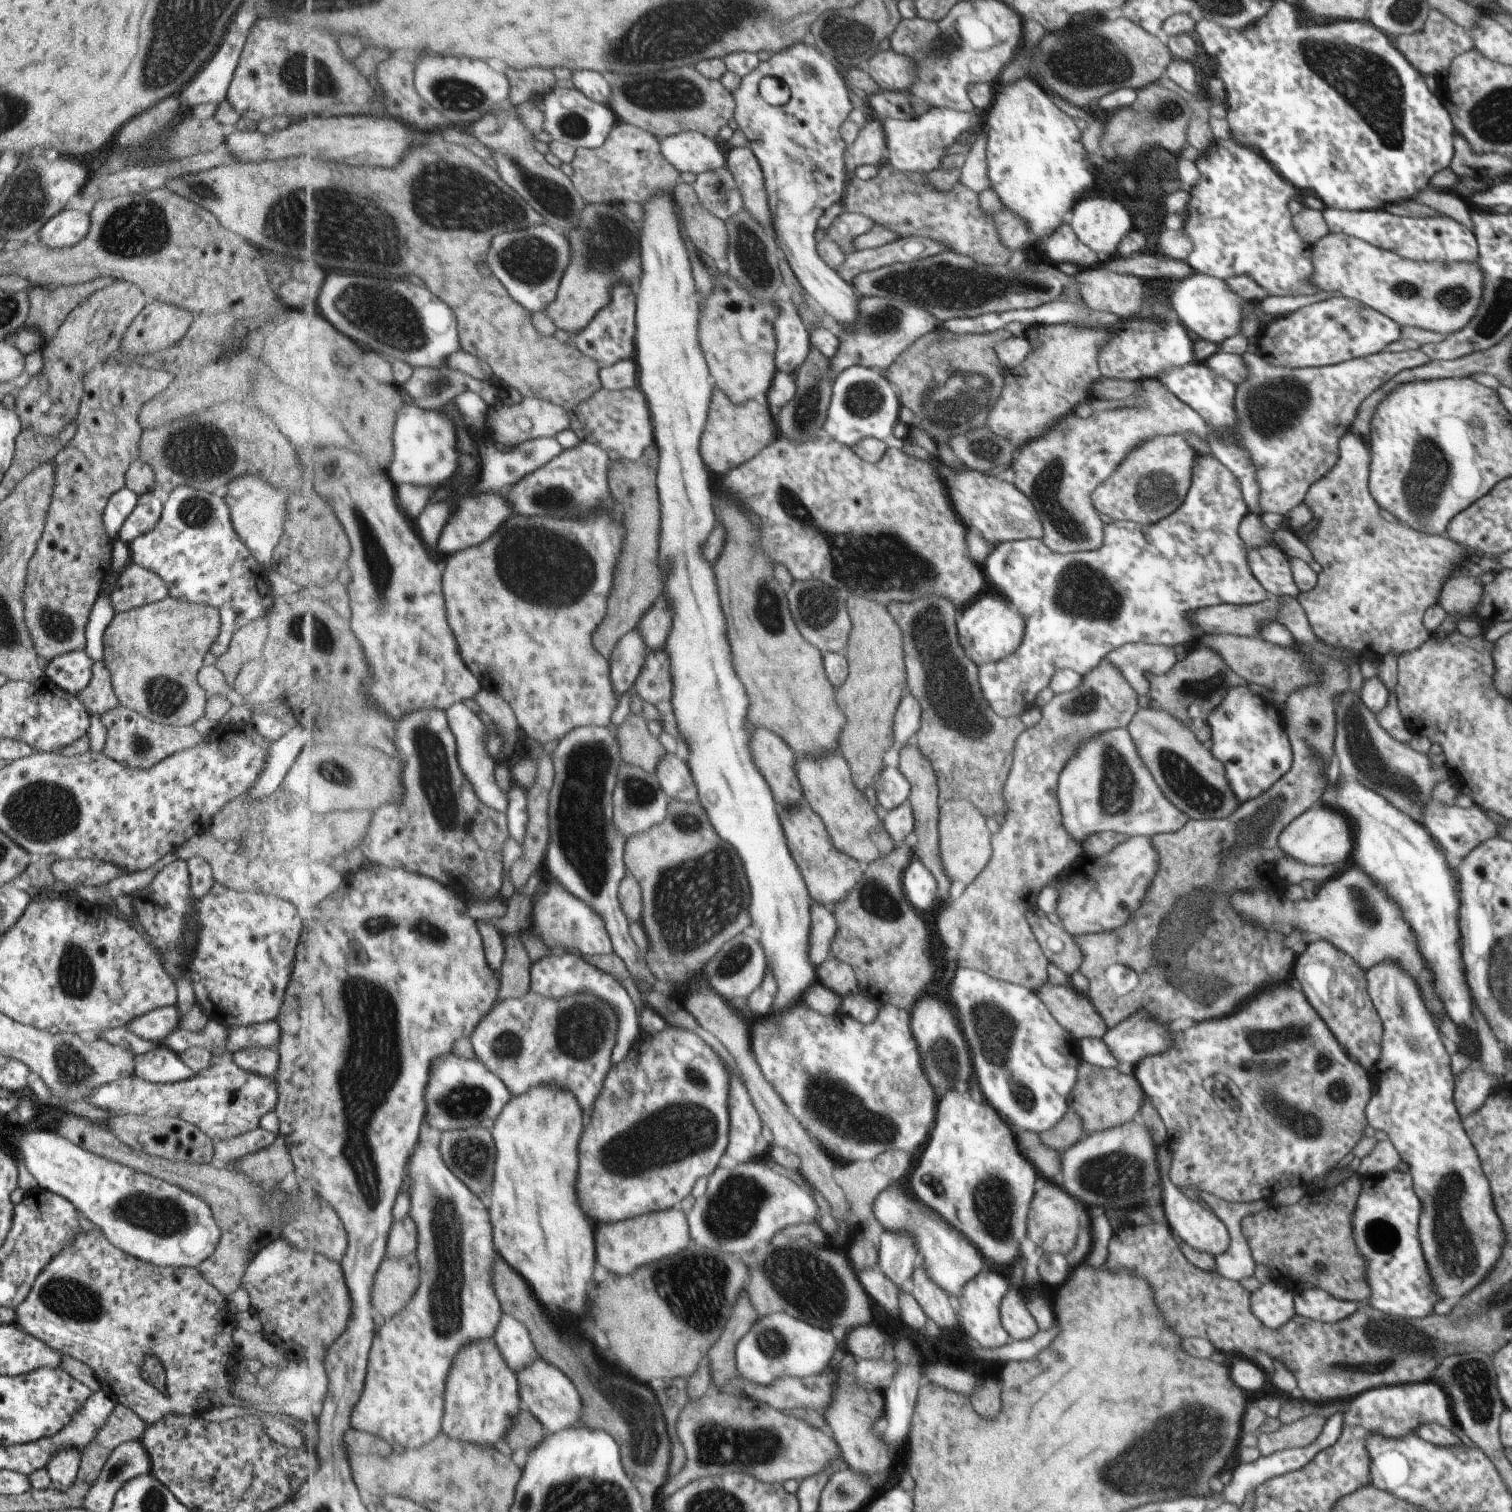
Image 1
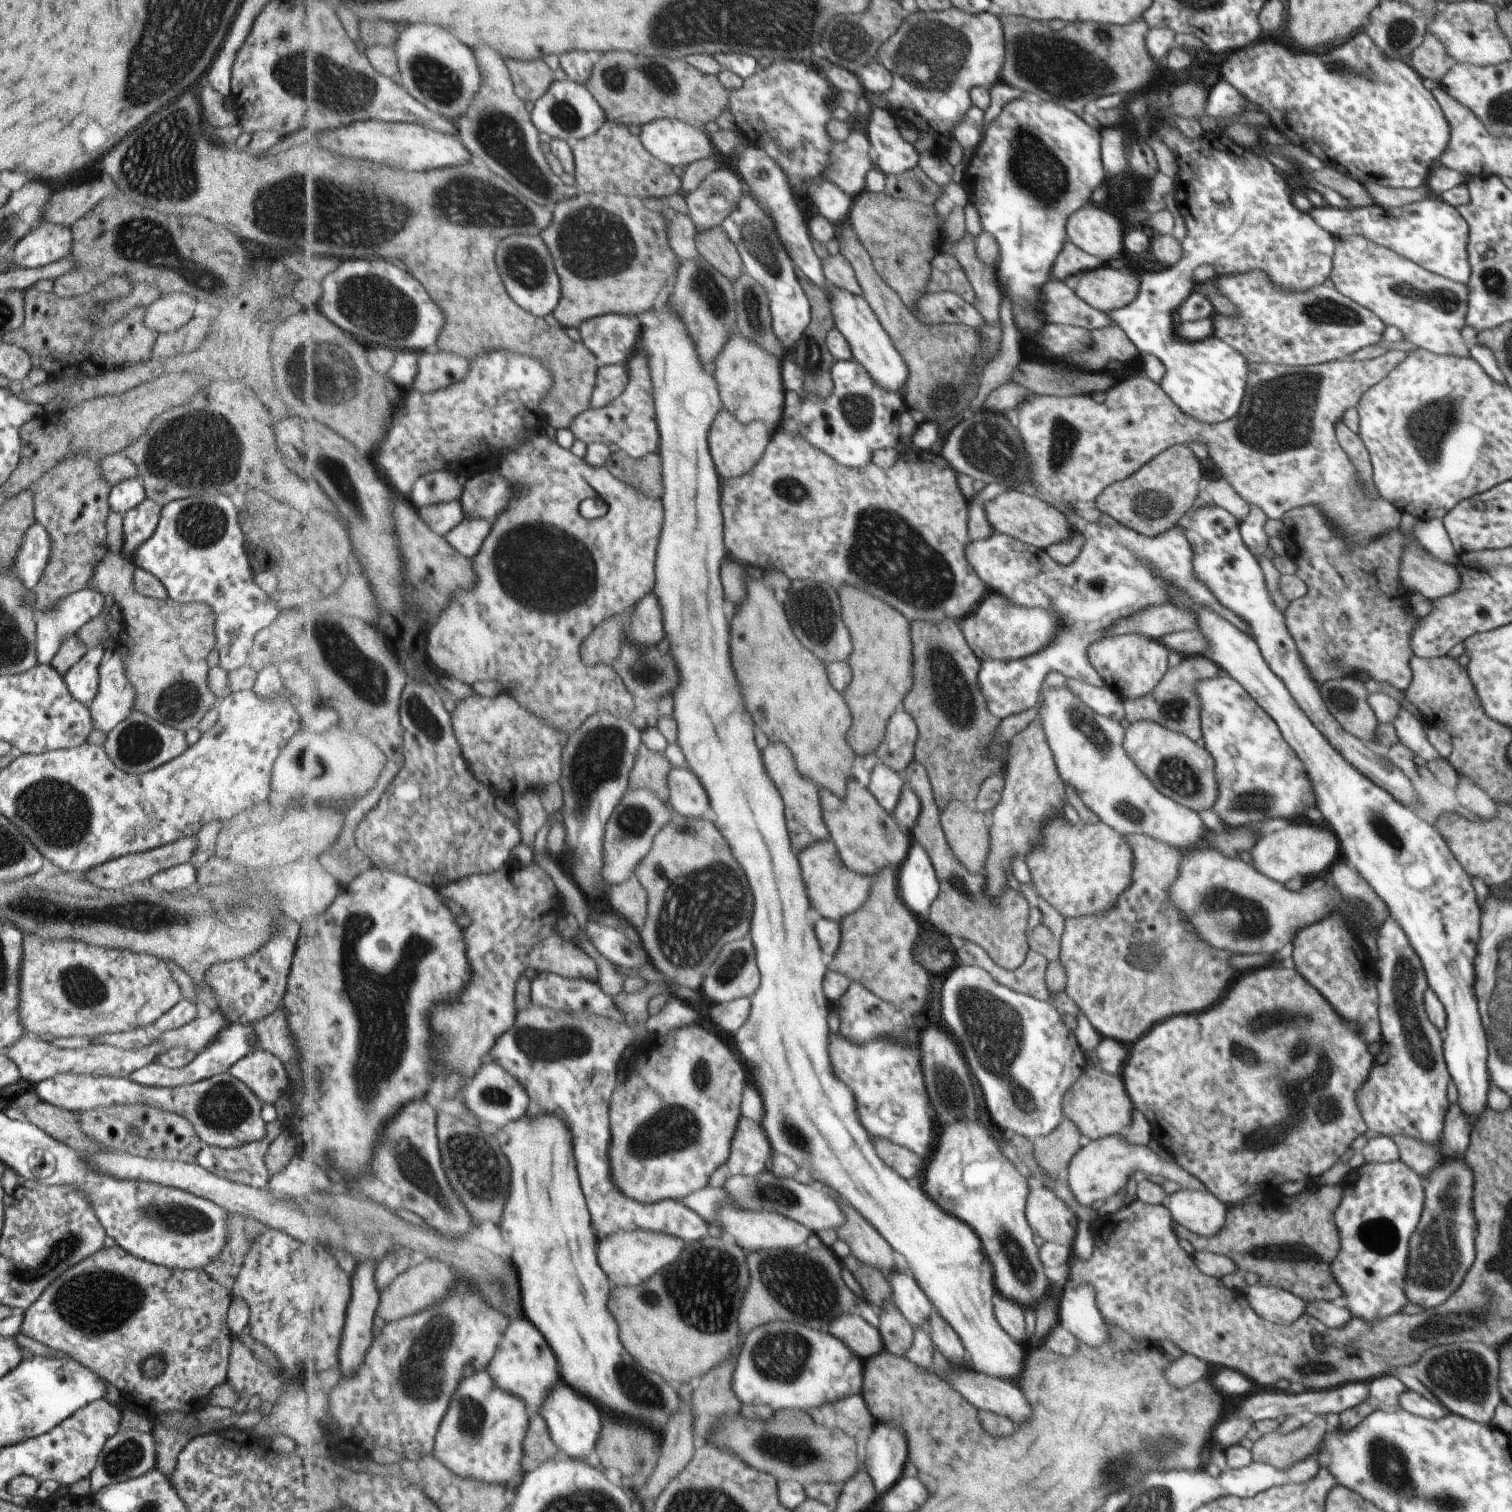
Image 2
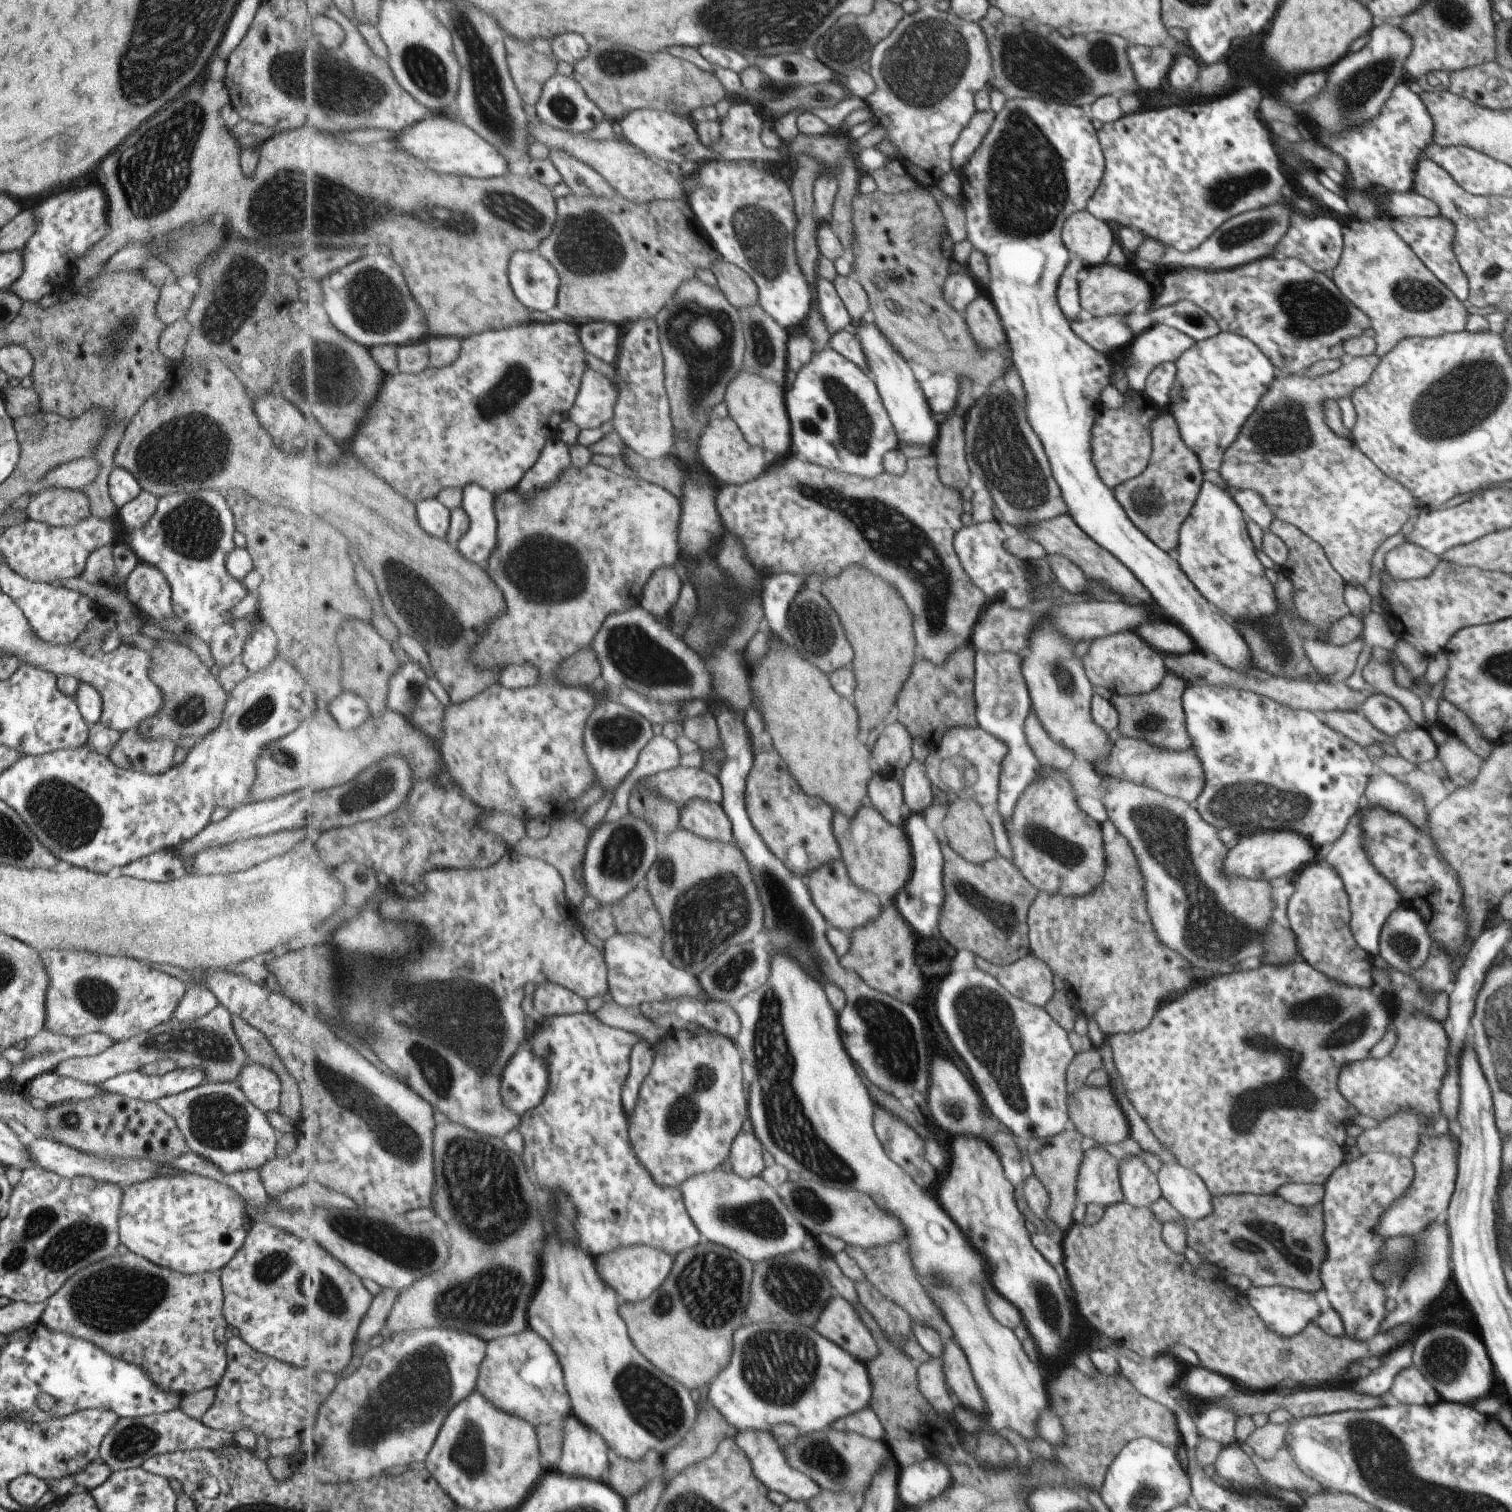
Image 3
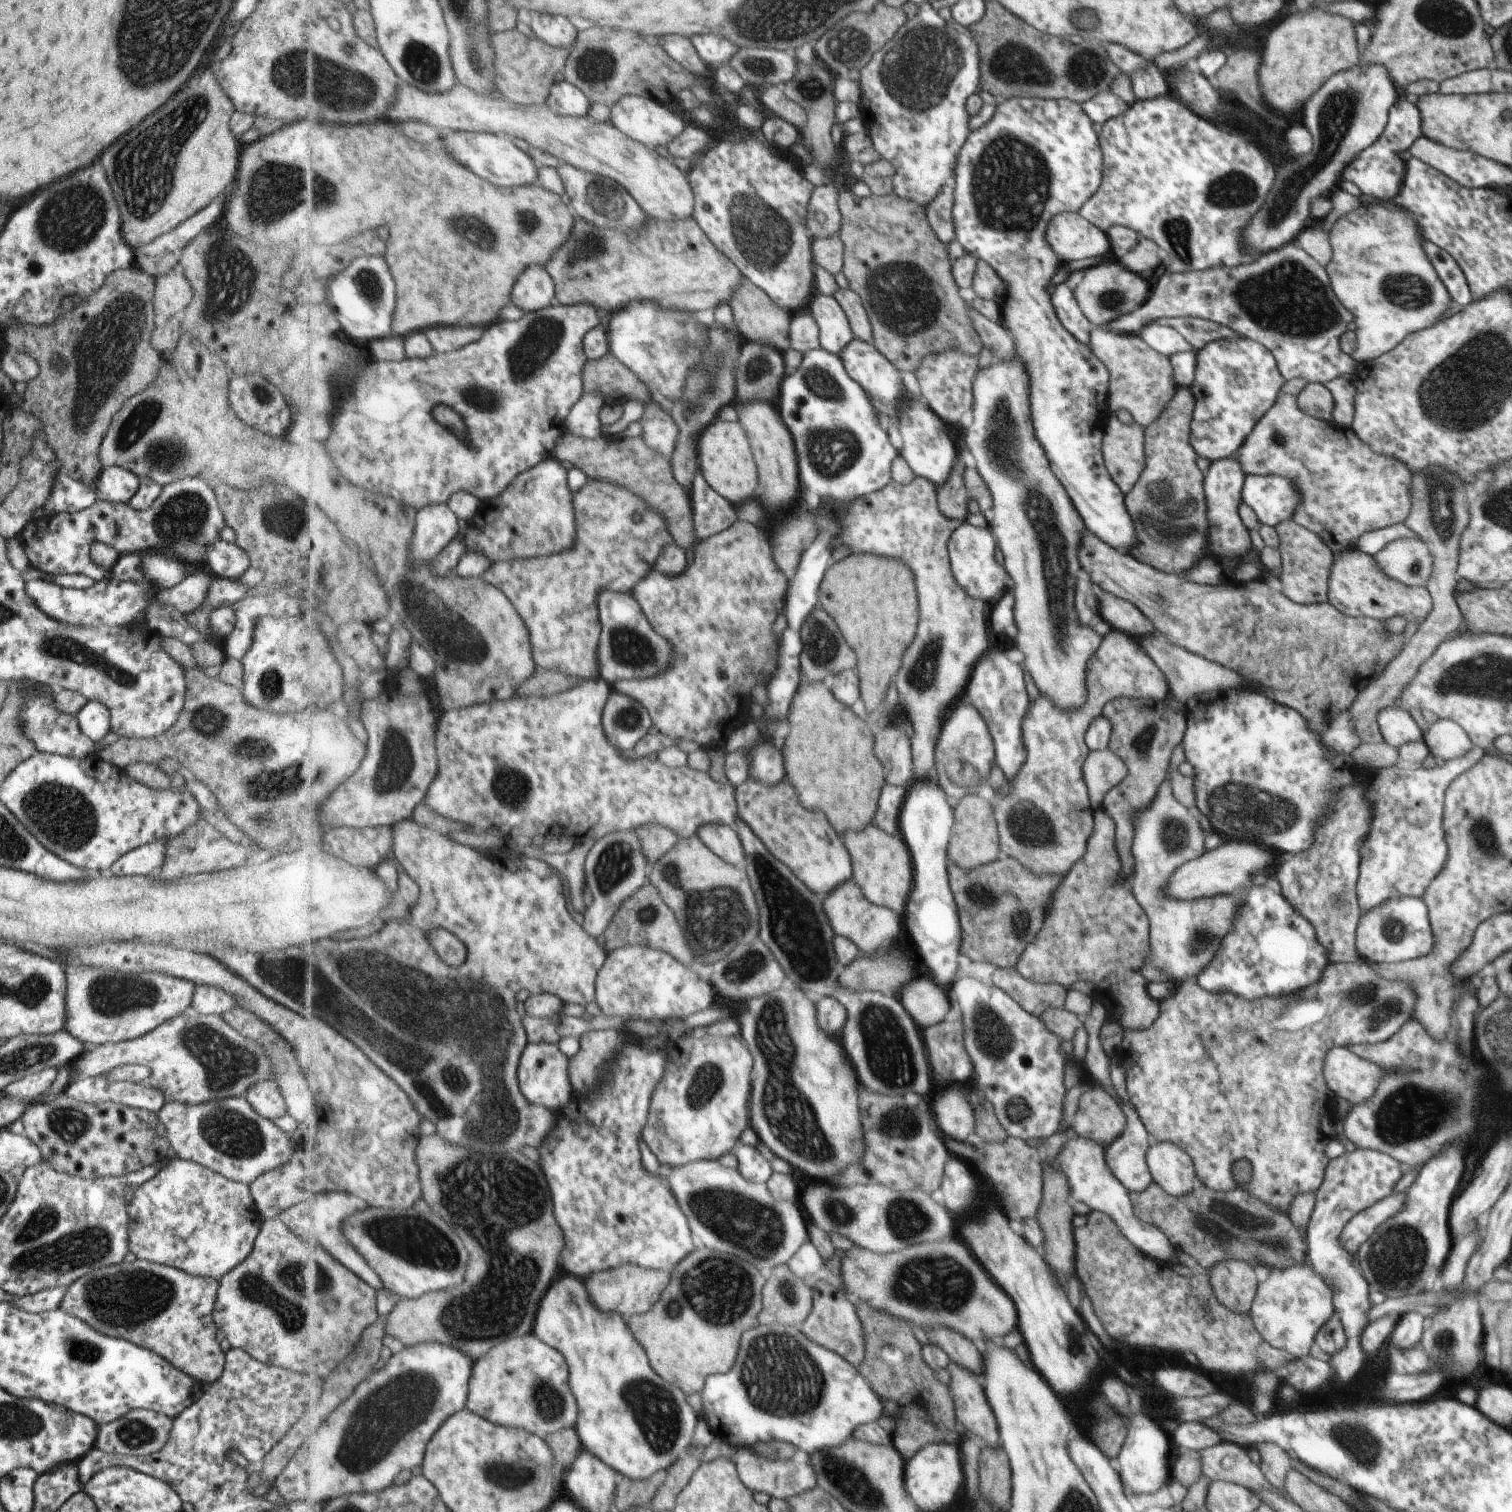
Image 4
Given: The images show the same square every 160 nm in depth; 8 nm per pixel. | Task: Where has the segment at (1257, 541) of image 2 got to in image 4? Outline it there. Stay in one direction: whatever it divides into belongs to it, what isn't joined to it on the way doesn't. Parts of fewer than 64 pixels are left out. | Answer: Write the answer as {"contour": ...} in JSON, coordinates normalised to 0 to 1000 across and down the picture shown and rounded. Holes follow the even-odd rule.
{"contour":[[[825,314],[820,323],[820,331],[837,349],[843,349],[847,344],[855,343],[862,333],[860,324],[856,318],[843,314]]]}

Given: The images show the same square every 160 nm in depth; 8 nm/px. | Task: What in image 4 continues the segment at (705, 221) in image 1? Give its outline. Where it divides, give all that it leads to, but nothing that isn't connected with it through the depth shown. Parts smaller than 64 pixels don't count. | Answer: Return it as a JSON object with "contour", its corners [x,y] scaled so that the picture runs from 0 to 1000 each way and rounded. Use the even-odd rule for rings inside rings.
{"contour":[[[495,185],[484,196],[483,200],[485,213],[487,218],[492,222],[493,226],[506,226],[513,229],[517,233],[522,230],[523,210],[524,206],[517,204],[505,192],[501,190]]]}

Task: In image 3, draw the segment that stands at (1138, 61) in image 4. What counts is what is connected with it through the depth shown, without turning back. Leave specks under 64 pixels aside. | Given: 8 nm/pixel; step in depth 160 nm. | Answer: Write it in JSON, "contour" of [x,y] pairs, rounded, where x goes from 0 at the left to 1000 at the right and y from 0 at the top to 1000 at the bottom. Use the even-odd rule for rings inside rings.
{"contour":[[[747,30],[746,40],[749,43],[753,59],[764,60],[770,54],[776,35],[768,30]]]}

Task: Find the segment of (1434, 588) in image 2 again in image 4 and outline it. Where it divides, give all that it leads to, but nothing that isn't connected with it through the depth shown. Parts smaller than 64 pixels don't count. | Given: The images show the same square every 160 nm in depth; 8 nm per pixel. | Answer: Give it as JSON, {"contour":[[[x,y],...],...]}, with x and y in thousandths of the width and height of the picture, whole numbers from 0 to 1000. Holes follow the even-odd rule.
{"contour":[[[938,355],[922,357],[907,368],[919,383],[931,388],[942,388],[947,380],[947,368]]]}

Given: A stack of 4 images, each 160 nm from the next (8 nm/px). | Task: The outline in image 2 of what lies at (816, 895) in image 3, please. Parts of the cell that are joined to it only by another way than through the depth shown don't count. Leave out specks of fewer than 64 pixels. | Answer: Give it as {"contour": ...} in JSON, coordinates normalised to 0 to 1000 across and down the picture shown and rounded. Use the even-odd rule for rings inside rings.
{"contour":[[[544,555],[528,563],[530,577],[534,587],[537,601],[546,607],[556,610],[560,605],[568,603],[577,591],[577,580],[565,577],[558,571],[552,556]]]}

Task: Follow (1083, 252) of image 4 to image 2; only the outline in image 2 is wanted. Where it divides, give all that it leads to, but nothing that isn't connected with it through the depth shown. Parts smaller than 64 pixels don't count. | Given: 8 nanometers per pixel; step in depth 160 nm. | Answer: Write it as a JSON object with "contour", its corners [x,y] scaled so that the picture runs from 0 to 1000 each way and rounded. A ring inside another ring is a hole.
{"contour":[[[726,135],[711,140],[706,147],[705,153],[706,159],[728,171],[729,175],[740,171],[743,167],[740,144]]]}

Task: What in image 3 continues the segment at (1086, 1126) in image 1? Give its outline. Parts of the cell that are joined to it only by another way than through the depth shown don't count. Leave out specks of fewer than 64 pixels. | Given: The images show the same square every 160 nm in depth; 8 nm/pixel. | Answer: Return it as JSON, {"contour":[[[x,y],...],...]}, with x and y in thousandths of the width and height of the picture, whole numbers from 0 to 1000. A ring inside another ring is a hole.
{"contour":[[[735,716],[729,720],[717,718],[708,728],[709,745],[717,751],[723,752],[728,757],[741,757],[741,754],[747,754],[749,751],[749,741],[744,738],[744,733],[741,733],[741,728],[739,728],[735,718]]]}

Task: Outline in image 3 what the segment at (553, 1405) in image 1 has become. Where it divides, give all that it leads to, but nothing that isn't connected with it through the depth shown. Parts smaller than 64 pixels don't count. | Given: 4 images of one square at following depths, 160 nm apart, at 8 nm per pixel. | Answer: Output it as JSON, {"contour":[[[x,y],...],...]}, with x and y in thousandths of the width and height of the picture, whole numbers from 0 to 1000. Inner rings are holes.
{"contour":[[[378,935],[373,940],[373,958],[369,971],[372,974],[401,979],[404,968],[404,958],[397,947],[390,944]]]}

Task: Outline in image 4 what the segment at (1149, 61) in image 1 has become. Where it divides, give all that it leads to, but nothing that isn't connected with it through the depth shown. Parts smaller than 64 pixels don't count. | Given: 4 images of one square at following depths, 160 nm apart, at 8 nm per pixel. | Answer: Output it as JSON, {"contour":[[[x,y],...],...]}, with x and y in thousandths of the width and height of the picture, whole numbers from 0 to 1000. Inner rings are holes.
{"contour":[[[659,1],[651,2],[649,13],[640,18],[647,30],[649,58],[660,65],[686,64],[718,68],[728,61],[733,61],[736,52],[742,48],[731,34],[731,28],[720,26],[720,32],[708,28],[683,19]]]}

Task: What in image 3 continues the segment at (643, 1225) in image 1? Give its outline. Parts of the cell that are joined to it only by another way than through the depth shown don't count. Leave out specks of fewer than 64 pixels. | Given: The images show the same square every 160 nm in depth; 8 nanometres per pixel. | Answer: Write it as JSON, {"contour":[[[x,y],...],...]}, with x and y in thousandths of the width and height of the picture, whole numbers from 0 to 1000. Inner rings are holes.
{"contour":[[[431,823],[409,825],[403,829],[395,831],[395,839],[400,848],[408,853],[415,861],[429,859],[444,843],[446,831],[440,827]]]}

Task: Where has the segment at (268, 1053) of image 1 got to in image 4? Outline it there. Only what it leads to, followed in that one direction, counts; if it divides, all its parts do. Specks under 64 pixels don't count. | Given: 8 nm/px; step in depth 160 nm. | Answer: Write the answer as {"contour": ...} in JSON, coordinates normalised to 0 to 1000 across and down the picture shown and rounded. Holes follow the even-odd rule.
{"contour":[[[169,715],[161,722],[165,731],[175,740],[188,743],[190,742],[187,725],[182,716]]]}

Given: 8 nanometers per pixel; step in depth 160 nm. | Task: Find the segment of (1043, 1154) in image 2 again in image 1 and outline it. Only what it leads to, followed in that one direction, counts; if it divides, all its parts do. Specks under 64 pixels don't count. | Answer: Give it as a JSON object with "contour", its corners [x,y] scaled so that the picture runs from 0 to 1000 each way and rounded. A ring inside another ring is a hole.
{"contour":[[[710,733],[704,737],[698,745],[687,750],[688,755],[694,759],[697,759],[702,764],[709,757],[716,752],[716,741]]]}

